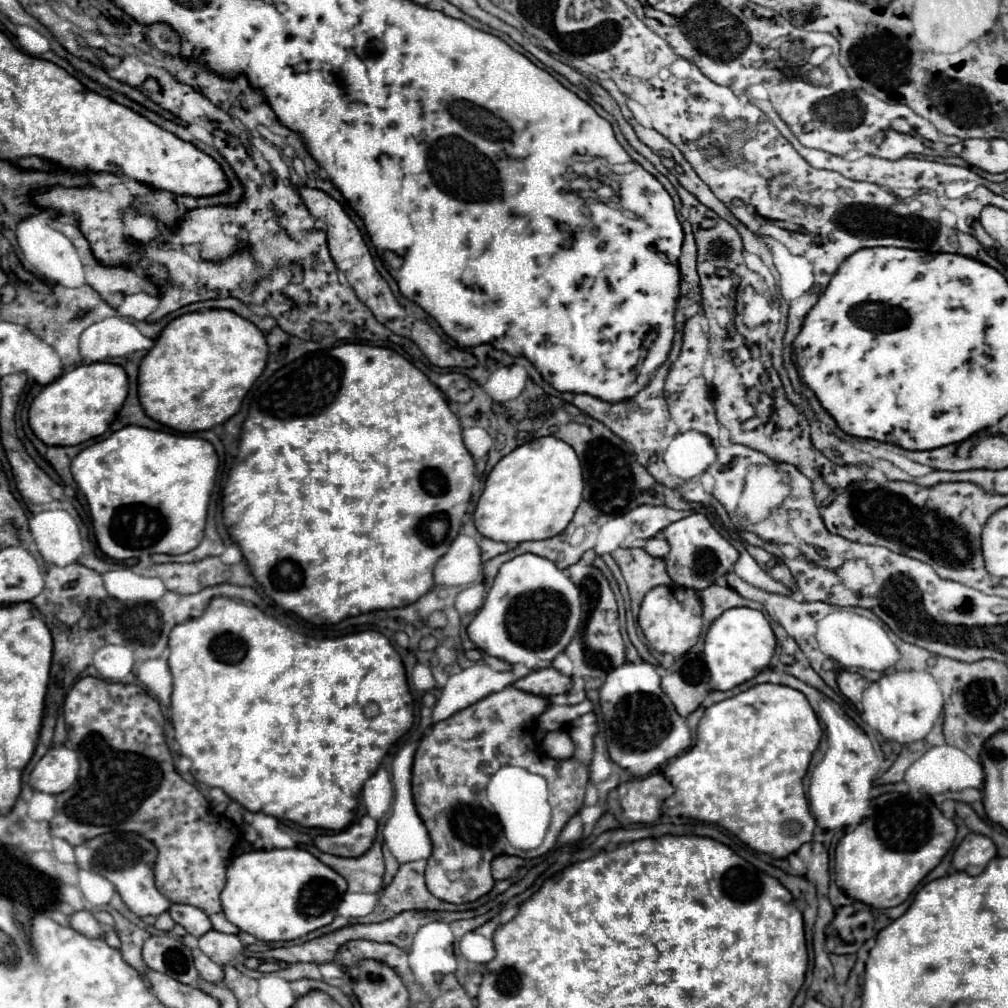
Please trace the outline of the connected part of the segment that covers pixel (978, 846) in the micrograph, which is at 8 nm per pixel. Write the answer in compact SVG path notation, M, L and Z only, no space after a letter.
M971 832L957 846L953 854L953 868L963 870L969 876L977 876L985 870L989 860L993 860L995 856L997 856L995 844L987 836Z

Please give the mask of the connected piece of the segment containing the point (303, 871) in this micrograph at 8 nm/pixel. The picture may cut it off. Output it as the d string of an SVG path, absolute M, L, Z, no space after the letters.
M303 848L253 850L229 864L221 904L227 920L239 930L259 940L279 942L301 938L311 930L331 924L345 890L345 878Z

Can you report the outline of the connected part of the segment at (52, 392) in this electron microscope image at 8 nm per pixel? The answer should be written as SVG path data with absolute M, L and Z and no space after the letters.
M81 364L47 384L29 408L29 426L49 446L75 446L101 436L127 398L127 374L119 364Z

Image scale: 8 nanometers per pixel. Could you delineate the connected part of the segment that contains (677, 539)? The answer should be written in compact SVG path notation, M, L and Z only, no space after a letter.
M691 514L683 520L677 520L671 526L667 526L663 530L663 534L671 546L671 552L665 558L667 574L679 586L703 590L715 582L723 584L723 578L731 570L731 566L737 562L739 552L711 526L707 516L703 516L703 514Z

